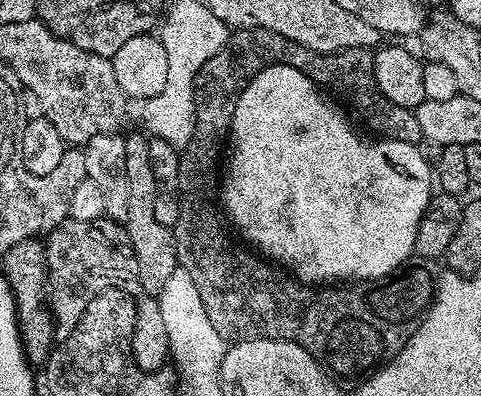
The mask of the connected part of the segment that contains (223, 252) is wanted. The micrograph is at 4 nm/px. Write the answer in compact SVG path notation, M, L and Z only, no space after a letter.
M248 28L232 31L227 37L225 46L217 50L217 54L213 54L213 58L209 58L205 66L201 66L195 79L195 129L191 140L179 152L180 214L173 227L179 268L185 274L189 274L189 278L193 278L193 286L197 286L197 294L201 294L201 302L205 302L207 307L209 322L213 322L213 330L217 330L217 334L221 334L224 340L238 342L252 340L258 336L288 340L301 346L336 377L363 378L372 370L394 360L403 345L419 329L420 321L435 299L437 276L427 269L430 268L428 261L411 258L402 270L383 276L379 280L361 280L348 283L346 286L312 287L310 284L304 284L302 280L296 280L286 271L280 270L274 263L260 258L254 251L246 247L238 248L231 241L231 236L227 233L228 225L217 203L221 196L221 161L225 156L225 145L231 134L233 114L237 110L237 102L241 94L247 89L252 78L274 64L296 65L314 84L318 84L320 89L338 98L348 109L351 107L375 131L372 133L378 134L382 139L409 142L416 146L424 143L421 126L417 123L417 114L405 106L397 106L397 102L389 102L389 98L381 94L381 86L377 86L375 77L375 52L372 49L350 48L344 52L321 54L317 50L311 50L309 46L294 44L292 40L273 30Z

